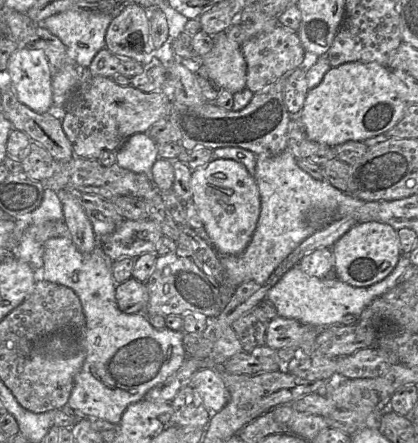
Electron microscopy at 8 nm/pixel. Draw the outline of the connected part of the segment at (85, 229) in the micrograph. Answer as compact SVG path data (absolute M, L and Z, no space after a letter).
M57 191L62 203L64 222L68 236L83 254L91 253L98 245L93 226L81 206L76 194L82 192Z

